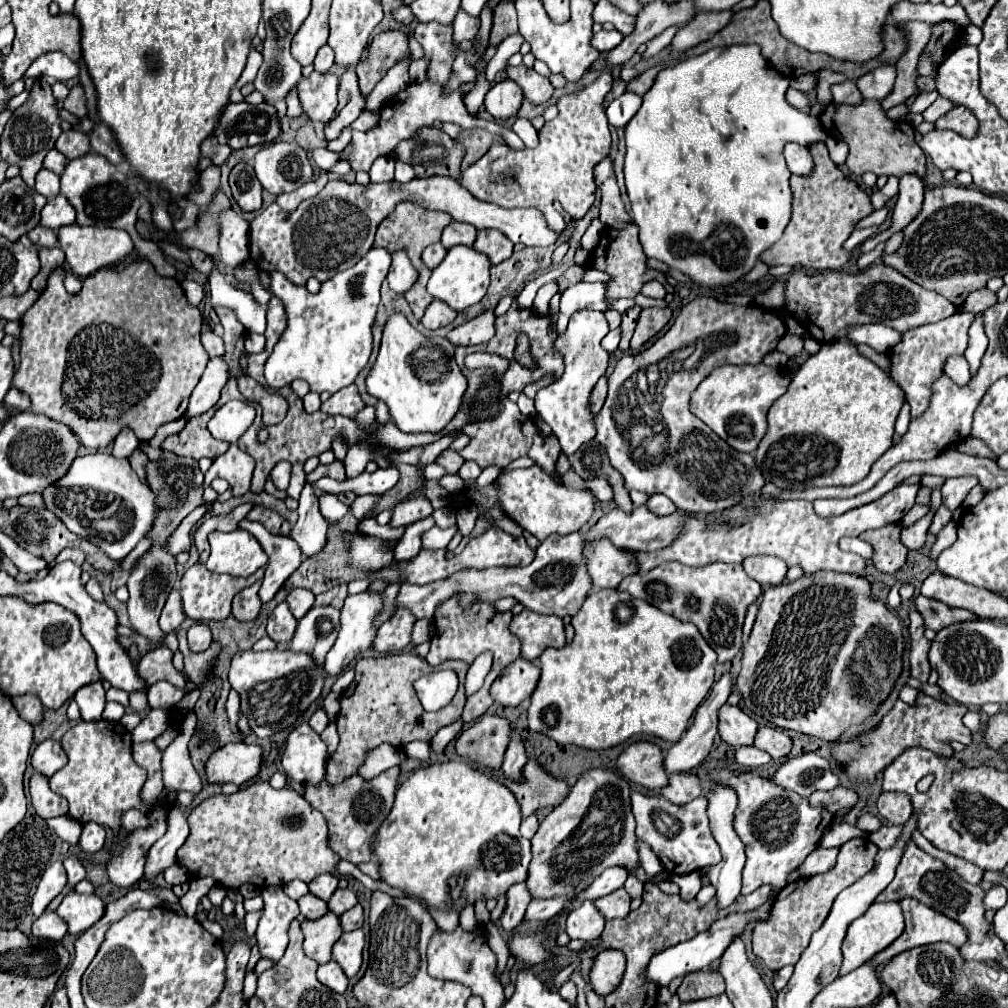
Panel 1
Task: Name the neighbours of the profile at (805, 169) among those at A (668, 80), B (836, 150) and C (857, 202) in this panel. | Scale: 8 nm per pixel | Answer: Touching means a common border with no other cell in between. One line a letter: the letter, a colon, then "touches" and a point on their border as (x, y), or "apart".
A: touches (784, 155)
B: apart
C: touches (812, 169)

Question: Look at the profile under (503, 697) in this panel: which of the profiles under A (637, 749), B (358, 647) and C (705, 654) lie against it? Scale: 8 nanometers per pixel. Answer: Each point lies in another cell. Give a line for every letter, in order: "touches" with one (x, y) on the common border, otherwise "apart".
A: apart
B: apart
C: touches (538, 679)

